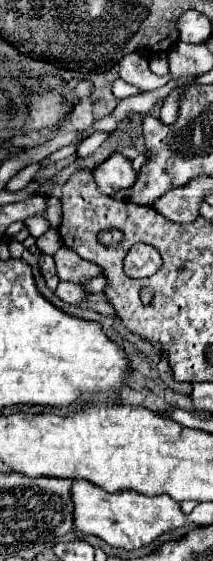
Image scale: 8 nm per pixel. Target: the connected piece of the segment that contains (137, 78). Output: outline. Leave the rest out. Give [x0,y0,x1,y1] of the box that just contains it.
[120,52,171,91]

